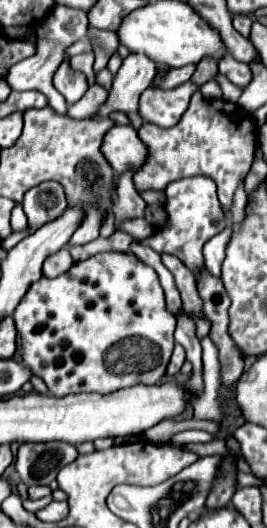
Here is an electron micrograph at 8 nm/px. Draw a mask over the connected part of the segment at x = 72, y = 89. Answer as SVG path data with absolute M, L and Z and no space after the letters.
M66 57L54 73L54 87L64 95L66 103L72 105L78 99L82 99L82 95L86 93L88 81L86 81L86 75L82 71L74 71L70 67L70 59Z

